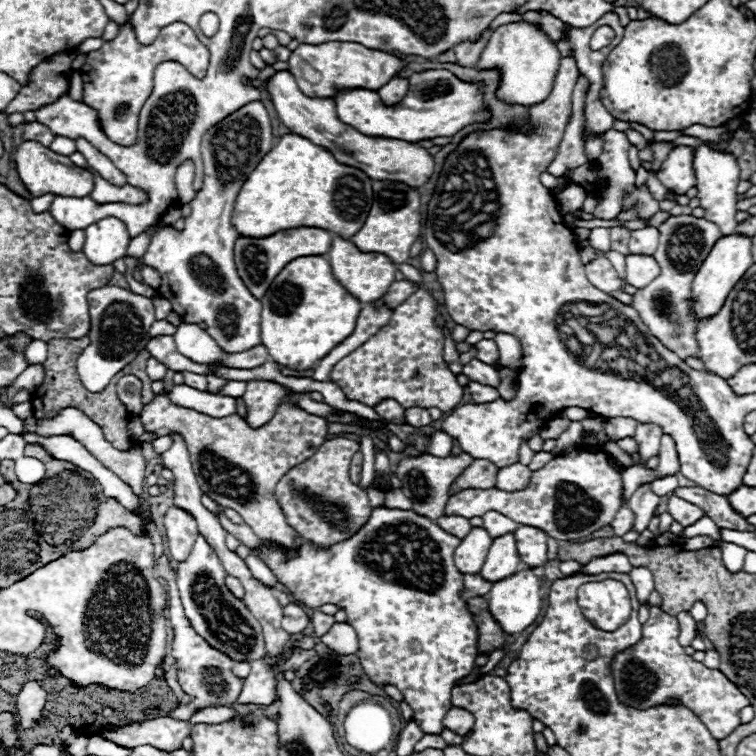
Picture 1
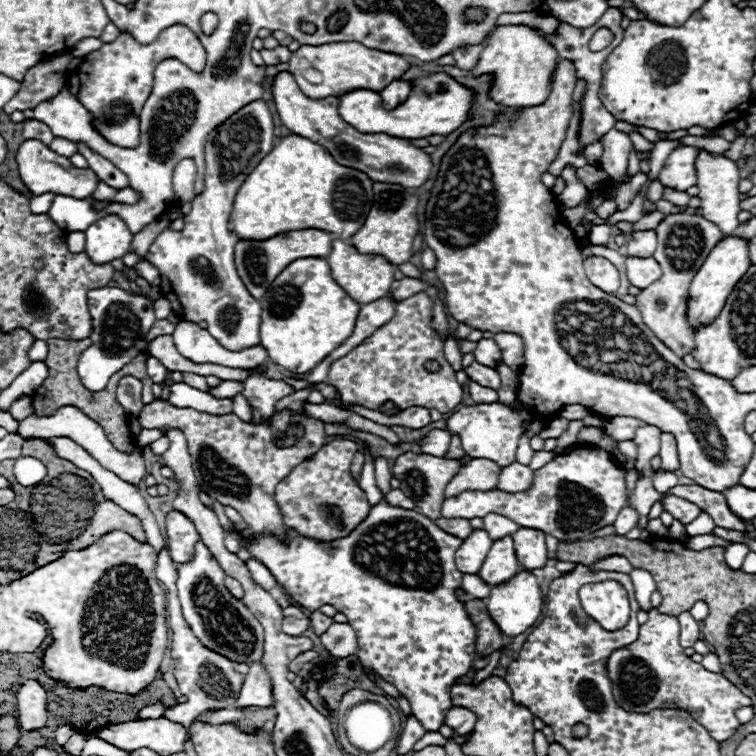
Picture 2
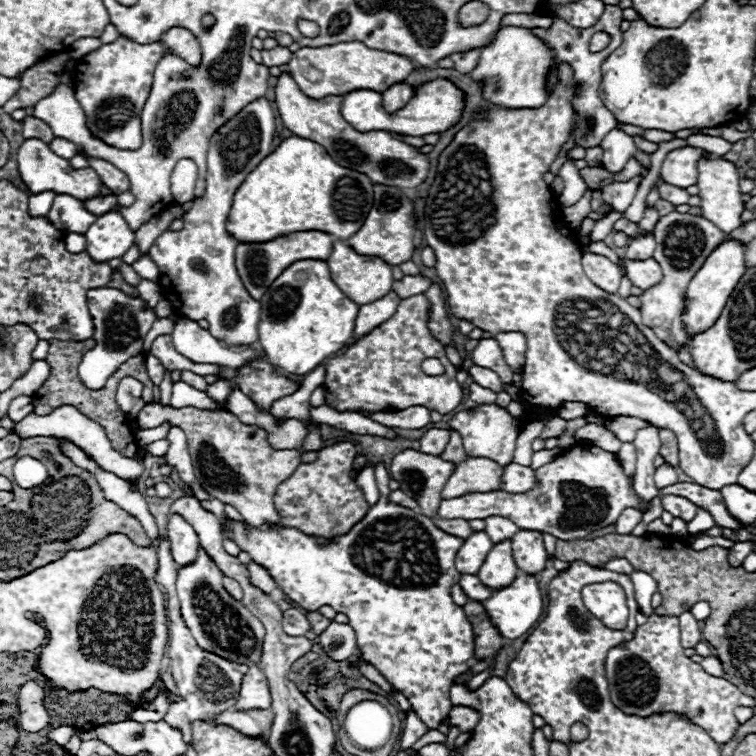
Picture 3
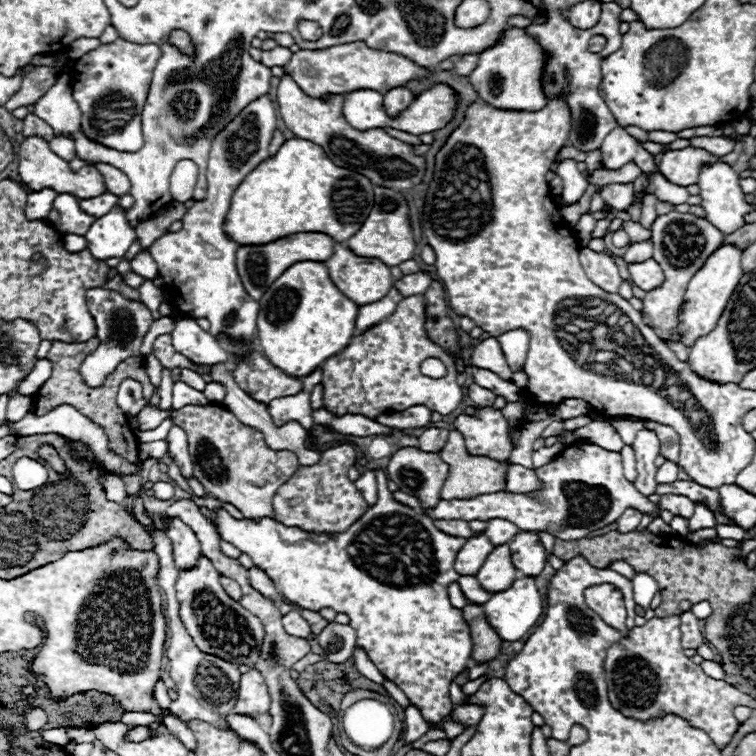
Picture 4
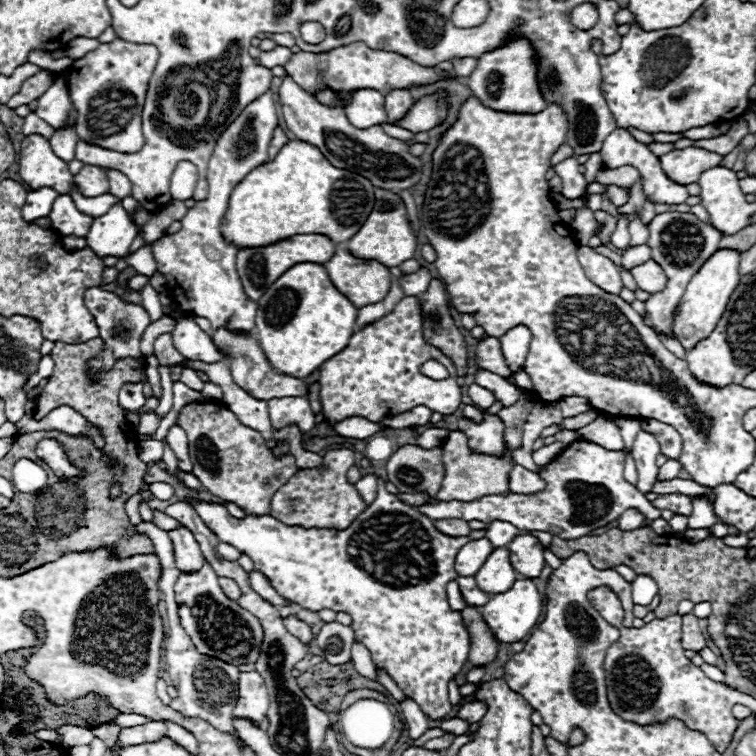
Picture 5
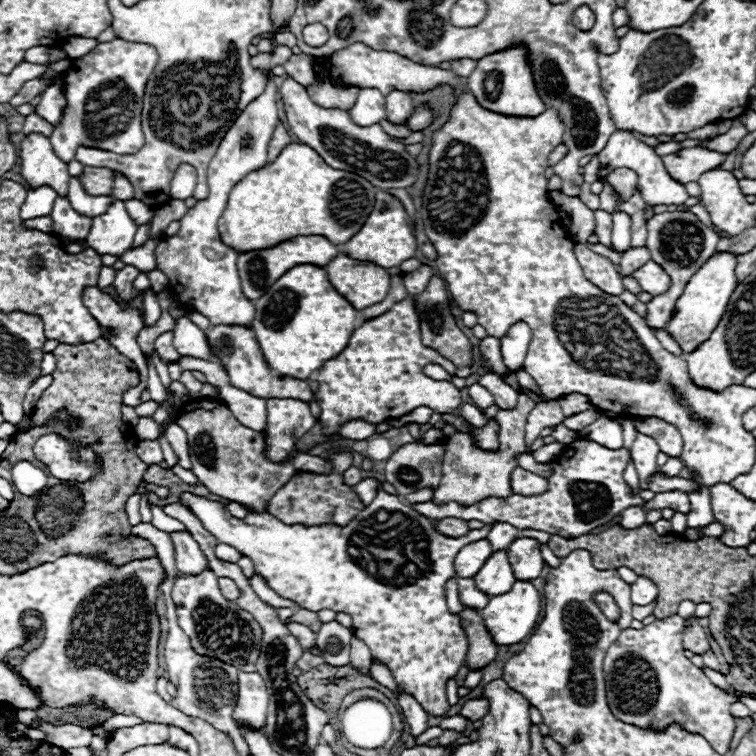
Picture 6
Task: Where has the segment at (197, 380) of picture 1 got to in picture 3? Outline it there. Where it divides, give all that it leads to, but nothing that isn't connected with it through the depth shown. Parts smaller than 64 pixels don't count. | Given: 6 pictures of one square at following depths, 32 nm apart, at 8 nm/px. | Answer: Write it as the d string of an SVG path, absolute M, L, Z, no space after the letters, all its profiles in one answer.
M182 370L182 382L186 382L188 386L192 386L192 388L196 388L196 390L206 390L206 380L202 378L202 376L198 376L198 374L194 374L194 372L190 372L190 370Z

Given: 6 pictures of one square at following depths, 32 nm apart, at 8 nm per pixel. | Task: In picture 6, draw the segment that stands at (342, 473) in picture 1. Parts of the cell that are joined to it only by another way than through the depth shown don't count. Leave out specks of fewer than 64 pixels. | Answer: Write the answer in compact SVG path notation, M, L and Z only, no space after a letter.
M340 452L332 454L330 464L334 466L334 474L330 476L316 476L310 472L298 472L296 476L290 478L268 502L268 512L280 518L286 524L338 524L344 526L354 518L360 510L364 510L364 504L358 500L356 492L342 482L342 472L352 466L352 454L350 452Z

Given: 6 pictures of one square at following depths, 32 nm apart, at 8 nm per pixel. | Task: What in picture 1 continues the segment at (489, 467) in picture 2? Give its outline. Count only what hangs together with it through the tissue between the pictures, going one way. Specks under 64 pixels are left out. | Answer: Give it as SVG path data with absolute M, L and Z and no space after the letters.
M474 460L468 468L462 470L462 474L454 480L454 484L450 486L450 494L458 494L466 488L474 488L474 490L488 490L496 486L496 474L498 474L498 466L494 466L494 462L490 460Z

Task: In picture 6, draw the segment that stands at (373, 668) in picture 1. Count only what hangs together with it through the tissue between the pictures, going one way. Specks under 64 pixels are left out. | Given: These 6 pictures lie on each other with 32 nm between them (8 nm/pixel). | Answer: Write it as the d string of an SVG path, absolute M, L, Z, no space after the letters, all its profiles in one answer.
M380 482L378 486L380 490L374 502L346 526L284 524L268 512L256 512L244 520L238 520L222 502L196 496L192 492L182 492L180 502L198 516L202 526L210 530L218 542L236 548L242 556L248 556L254 562L256 574L260 574L278 596L294 600L312 612L328 608L334 612L350 614L354 622L354 636L358 636L370 648L372 658L382 660L390 668L398 686L402 686L408 694L414 694L414 698L428 714L444 716L450 708L446 700L446 682L454 678L458 668L464 664L468 650L468 640L460 626L460 618L448 612L444 584L448 578L456 576L454 558L458 550L470 542L484 540L494 522L480 530L470 530L466 536L446 538L434 530L426 516L410 508L406 500L396 494L386 494Z

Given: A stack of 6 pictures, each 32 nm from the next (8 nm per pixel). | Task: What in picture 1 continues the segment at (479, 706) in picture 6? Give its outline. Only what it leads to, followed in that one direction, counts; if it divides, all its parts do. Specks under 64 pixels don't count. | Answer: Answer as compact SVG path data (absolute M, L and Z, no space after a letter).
M450 708L444 718L444 726L460 736L466 736L474 726L474 716L462 708Z

